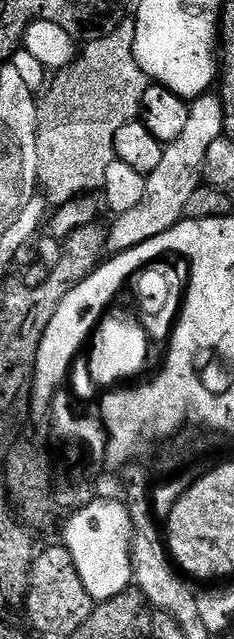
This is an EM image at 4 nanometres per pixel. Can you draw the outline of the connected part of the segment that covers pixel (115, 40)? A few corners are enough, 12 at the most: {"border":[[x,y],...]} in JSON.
{"border":[[128,18],[38,100],[51,205],[94,194],[148,77]]}

